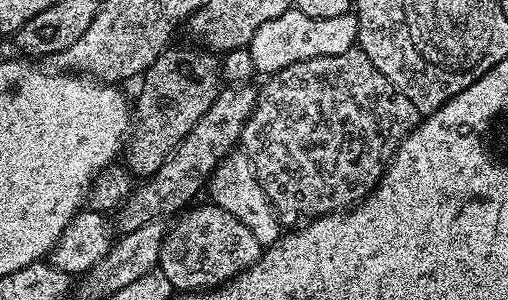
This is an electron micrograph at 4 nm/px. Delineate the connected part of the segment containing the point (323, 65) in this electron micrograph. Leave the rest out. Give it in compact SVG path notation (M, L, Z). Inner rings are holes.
M359 46L334 57L314 57L306 61L298 61L278 73L267 76L263 82L264 88L260 87L256 92L256 104L253 106L252 115L245 122L239 146L250 161L266 197L272 202L276 214L280 216L281 224L284 225L300 225L323 215L333 215L336 211L351 209L362 202L380 184L380 178L384 175L392 156L400 148L401 141L420 124L422 118L422 113L414 105L414 101L410 101L405 95L396 91L394 85L390 85L390 81L386 81L386 77L382 77L382 73L374 69L374 61L370 61L370 57L366 57L366 53L360 50Z

